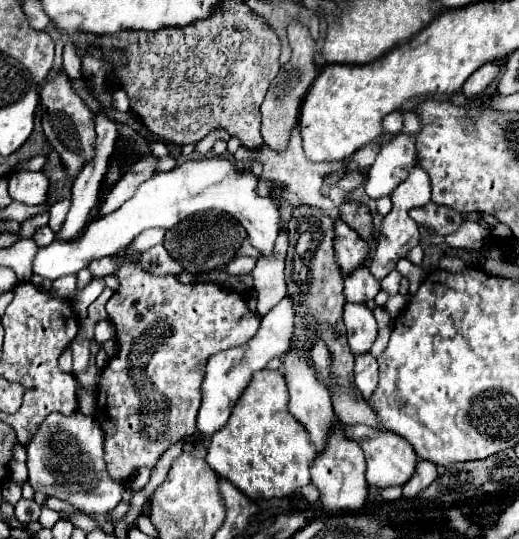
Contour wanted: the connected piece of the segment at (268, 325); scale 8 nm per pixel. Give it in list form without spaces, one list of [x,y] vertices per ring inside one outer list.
[[[286,294],[266,316],[262,316],[260,330],[248,344],[222,350],[208,358],[206,376],[202,382],[202,404],[198,410],[198,420],[196,420],[196,430],[200,434],[212,436],[214,432],[226,426],[234,404],[238,402],[242,392],[248,388],[252,376],[264,370],[272,358],[280,358],[290,348],[290,342],[294,340],[294,330],[296,330],[296,318],[298,318],[298,304],[294,296]]]

